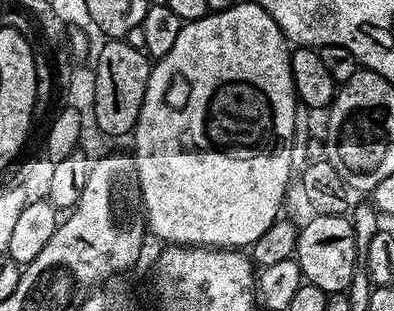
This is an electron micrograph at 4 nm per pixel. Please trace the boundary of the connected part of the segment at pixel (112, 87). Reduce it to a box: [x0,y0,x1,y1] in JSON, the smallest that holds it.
[94,39,150,137]

